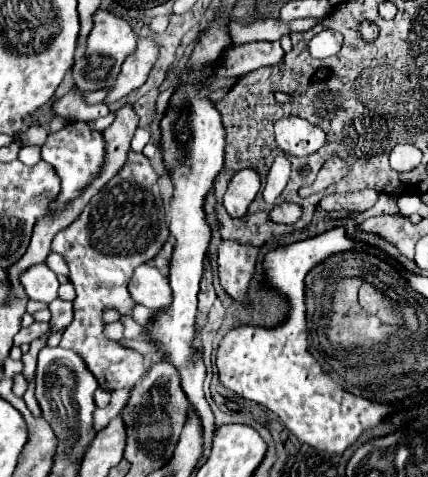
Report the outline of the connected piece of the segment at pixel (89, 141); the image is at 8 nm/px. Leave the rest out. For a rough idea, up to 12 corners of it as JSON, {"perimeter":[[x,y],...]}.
{"perimeter":[[87,122],[49,134],[41,158],[61,180],[45,216],[99,178],[105,140]]}

